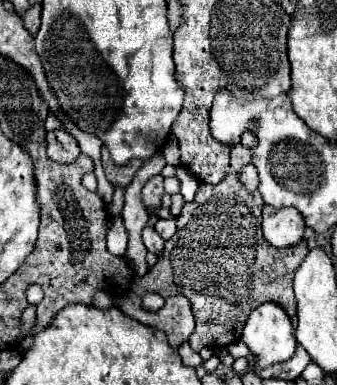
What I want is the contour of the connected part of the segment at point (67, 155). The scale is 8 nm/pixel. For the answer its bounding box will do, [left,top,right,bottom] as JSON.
[47,128,81,164]

